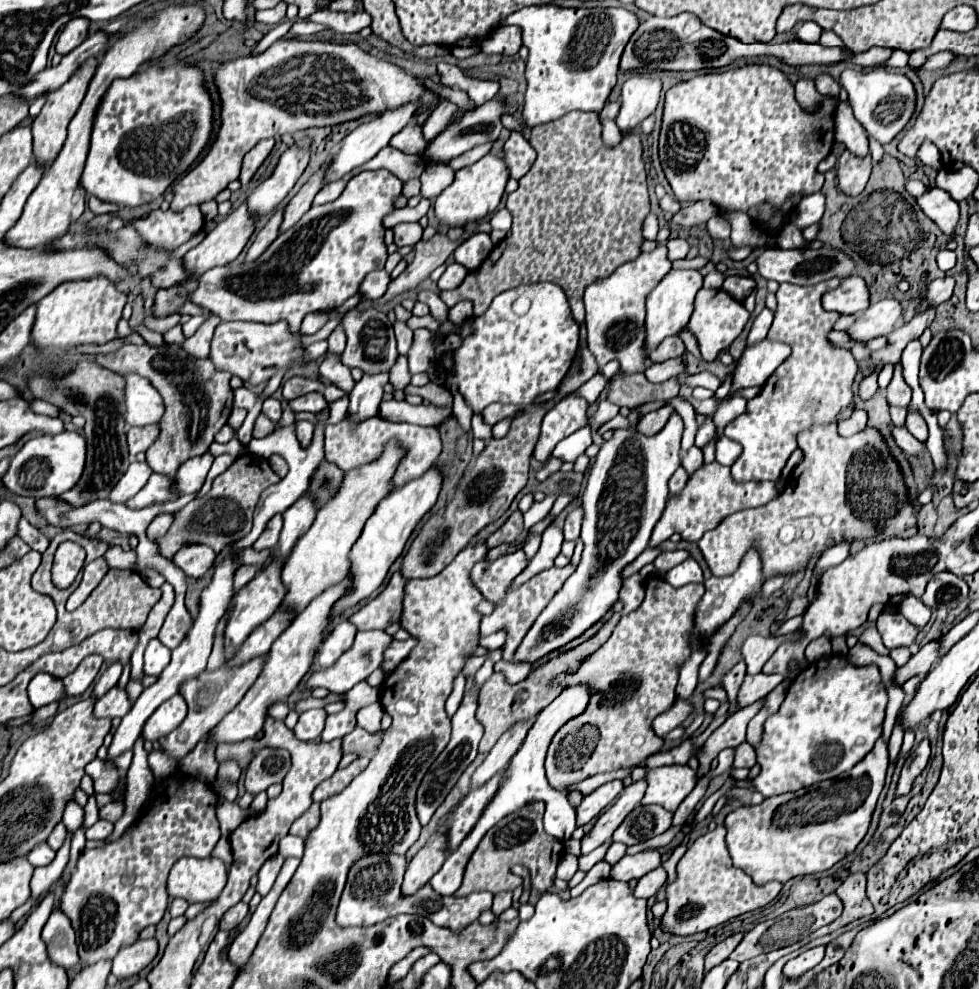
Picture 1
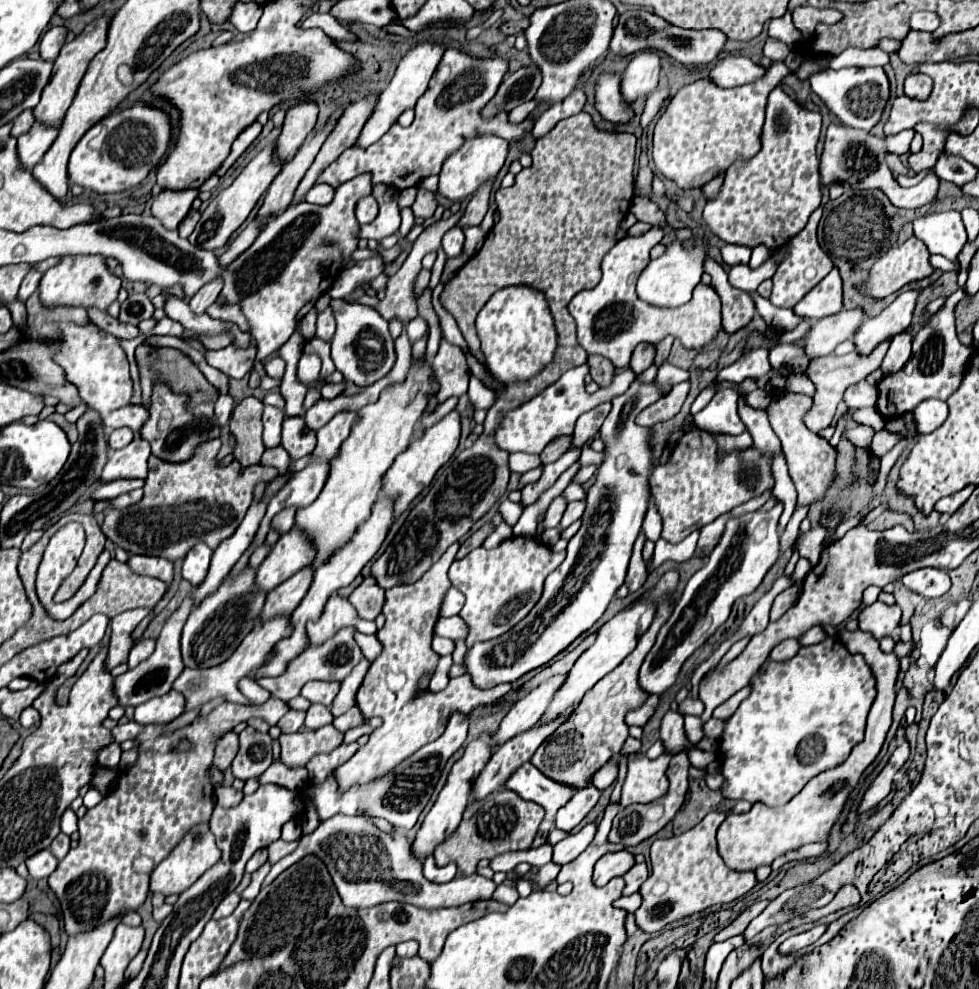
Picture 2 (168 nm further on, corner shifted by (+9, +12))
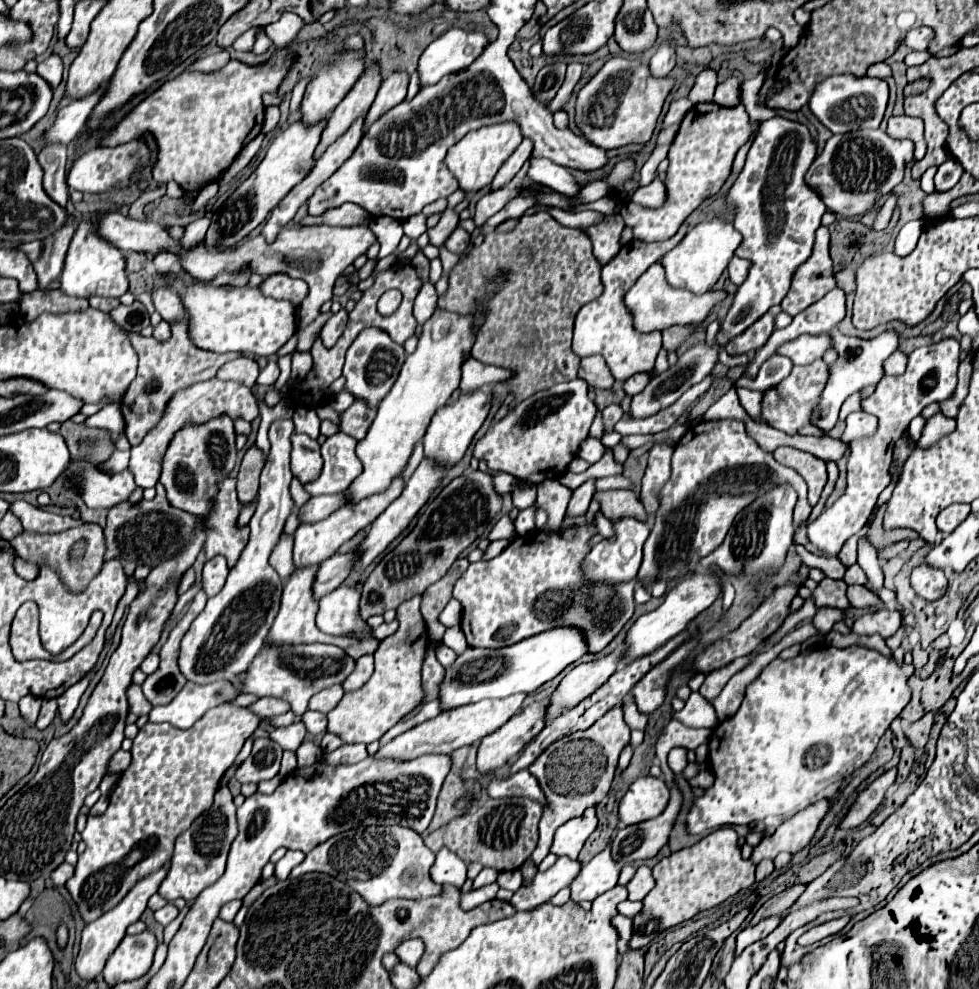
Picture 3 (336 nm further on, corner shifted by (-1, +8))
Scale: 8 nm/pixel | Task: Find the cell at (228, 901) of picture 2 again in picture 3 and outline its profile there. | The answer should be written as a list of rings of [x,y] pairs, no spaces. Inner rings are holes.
[[[233,900],[233,902],[227,902],[221,910],[219,910],[219,918],[225,920],[225,922],[231,922],[235,918],[235,914],[239,912],[241,908],[241,900]]]

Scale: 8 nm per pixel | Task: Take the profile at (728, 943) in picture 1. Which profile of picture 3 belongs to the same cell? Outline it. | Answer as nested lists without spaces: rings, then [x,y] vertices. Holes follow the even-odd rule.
[[[795,884],[795,886],[787,888],[787,890],[783,890],[781,894],[769,898],[769,900],[755,912],[751,924],[757,924],[759,920],[769,918],[769,916],[779,916],[779,914],[783,914],[785,910],[789,910],[789,908],[797,902],[797,898],[803,894],[803,890],[805,890],[805,884]]]

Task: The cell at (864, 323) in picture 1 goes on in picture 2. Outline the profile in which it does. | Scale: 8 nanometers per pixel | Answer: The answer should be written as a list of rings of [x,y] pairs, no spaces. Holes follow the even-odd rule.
[[[841,310],[839,314],[815,320],[807,334],[805,352],[809,358],[831,354],[837,344],[855,336],[855,330],[867,318],[865,310]]]

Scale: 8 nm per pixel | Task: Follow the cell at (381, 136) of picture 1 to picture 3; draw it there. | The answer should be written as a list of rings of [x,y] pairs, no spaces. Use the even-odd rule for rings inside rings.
[[[451,28],[435,42],[431,42],[419,58],[417,72],[421,74],[421,84],[435,84],[443,76],[467,68],[489,44],[483,32],[465,32],[461,28]]]

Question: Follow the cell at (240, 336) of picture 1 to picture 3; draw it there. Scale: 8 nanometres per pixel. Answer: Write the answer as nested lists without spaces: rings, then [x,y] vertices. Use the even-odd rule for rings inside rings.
[[[151,288],[151,300],[155,310],[161,314],[163,320],[167,322],[187,322],[185,308],[181,304],[181,298],[169,288]]]

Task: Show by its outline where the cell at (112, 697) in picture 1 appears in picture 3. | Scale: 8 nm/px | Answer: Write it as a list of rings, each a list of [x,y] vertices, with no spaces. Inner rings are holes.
[[[199,590],[195,594],[195,598],[191,600],[191,606],[187,610],[187,614],[175,624],[175,628],[169,634],[169,640],[165,642],[165,646],[161,648],[159,656],[161,656],[161,664],[159,668],[147,676],[145,684],[143,684],[143,694],[145,698],[157,706],[157,704],[167,704],[175,698],[175,694],[185,686],[185,678],[181,676],[181,672],[177,670],[177,658],[179,658],[179,644],[181,638],[185,636],[185,630],[189,630],[193,618],[197,618],[197,614],[205,608],[208,597],[205,596],[203,590]]]

